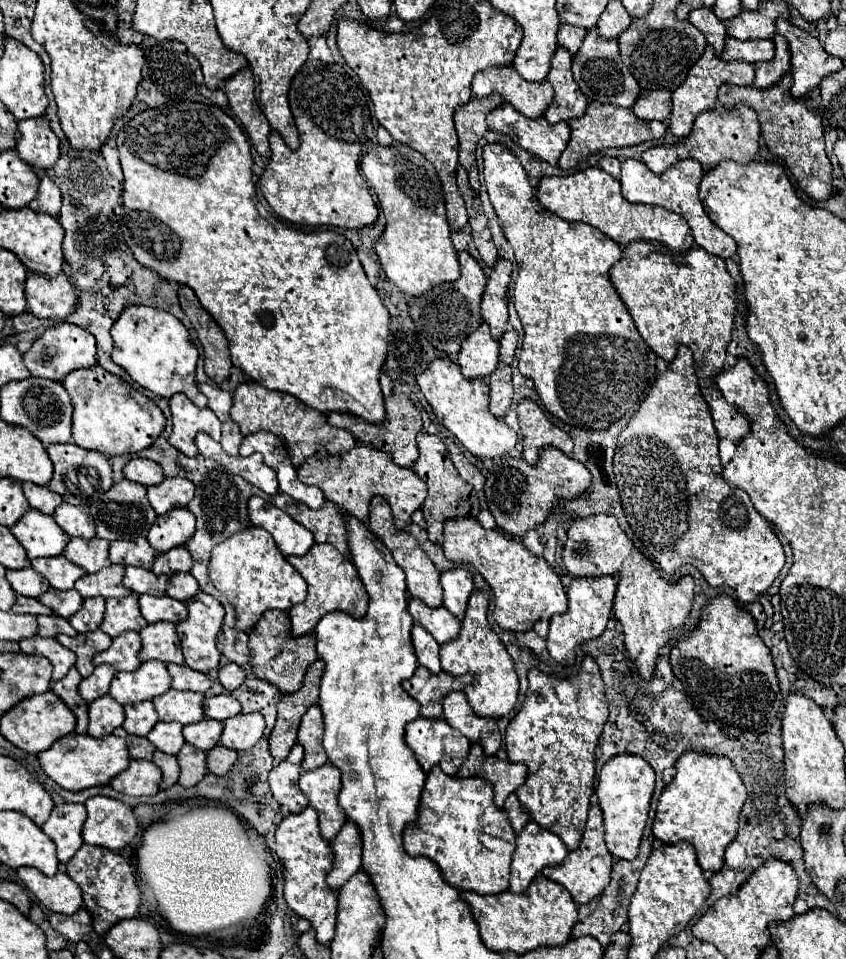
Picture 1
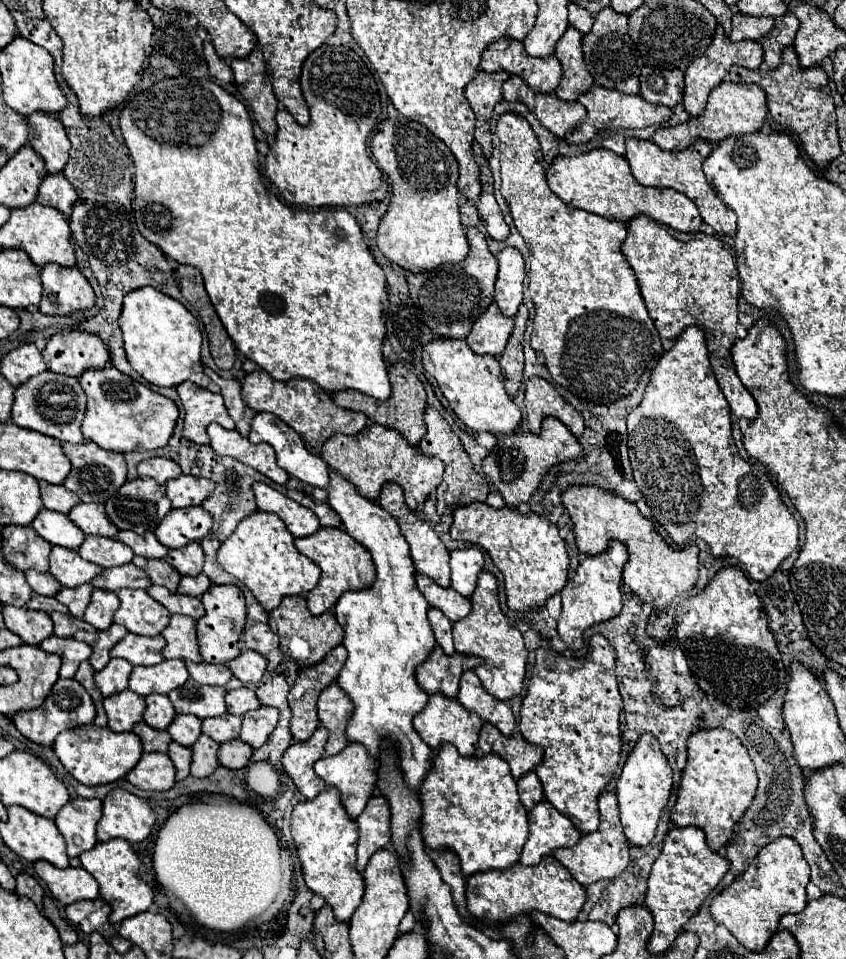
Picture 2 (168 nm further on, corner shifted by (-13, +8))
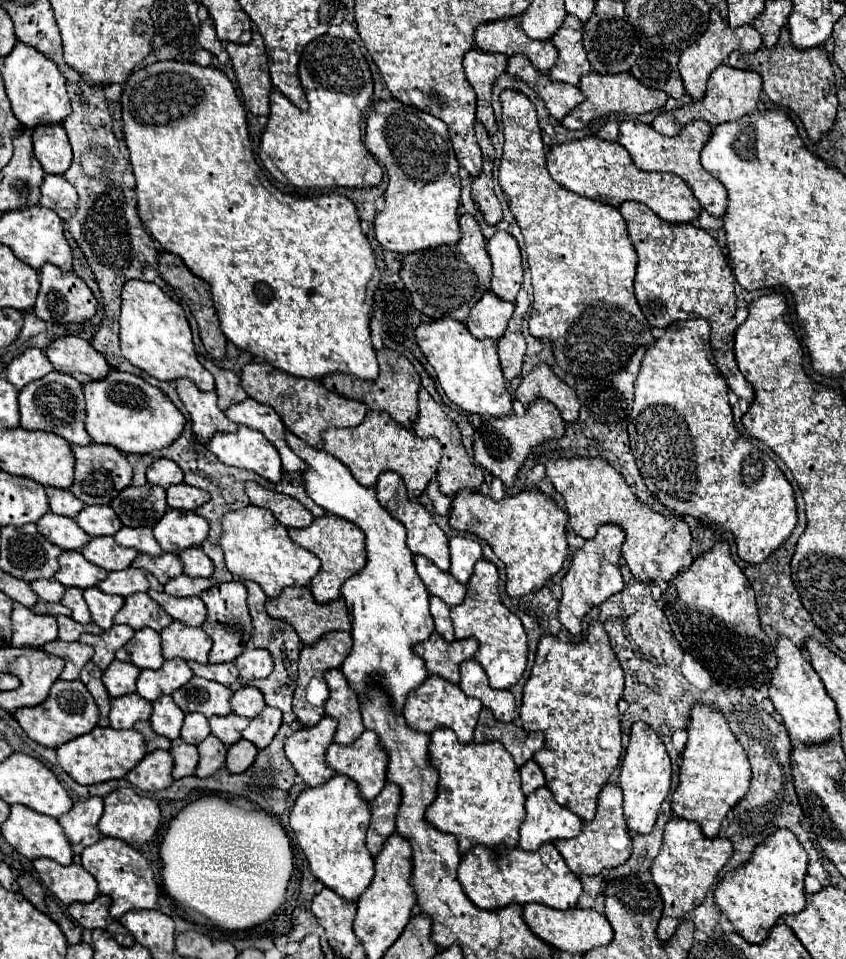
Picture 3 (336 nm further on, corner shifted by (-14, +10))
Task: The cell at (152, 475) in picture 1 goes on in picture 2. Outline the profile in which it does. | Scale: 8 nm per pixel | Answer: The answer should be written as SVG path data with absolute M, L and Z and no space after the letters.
M152 457L152 459L144 459L138 465L138 475L150 477L160 485L164 485L168 479L176 479L178 475L182 475L182 469L176 461L170 461L166 457Z

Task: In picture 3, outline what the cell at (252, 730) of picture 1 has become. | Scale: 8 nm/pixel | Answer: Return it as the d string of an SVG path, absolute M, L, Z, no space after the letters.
M265 707L255 719L251 719L249 727L243 731L243 739L251 741L257 749L265 749L281 727L281 711L275 707Z

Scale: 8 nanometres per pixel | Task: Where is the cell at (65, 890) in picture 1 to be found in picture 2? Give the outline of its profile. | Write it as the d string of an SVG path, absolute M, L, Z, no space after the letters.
M36 861L34 869L36 869L38 877L48 885L52 895L58 901L62 901L64 905L98 897L96 879L82 867L58 869L58 867L50 865L48 861Z

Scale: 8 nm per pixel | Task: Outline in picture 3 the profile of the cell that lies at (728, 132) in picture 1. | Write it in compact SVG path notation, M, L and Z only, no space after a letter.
M719 65L709 81L707 81L707 91L705 91L705 97L703 99L697 99L697 101L691 101L679 109L673 109L673 111L667 111L667 113L659 113L655 119L653 119L653 129L659 131L661 135L667 135L667 137L673 137L675 133L679 133L683 129L683 125L687 125L687 121L693 121L693 119L703 119L707 121L711 127L713 125L719 125L719 123L725 123L725 121L733 121L733 119L739 119L751 111L757 109L757 101L759 101L759 93L761 93L761 77L759 73L753 73L753 71L743 71L743 69L735 69L731 65Z

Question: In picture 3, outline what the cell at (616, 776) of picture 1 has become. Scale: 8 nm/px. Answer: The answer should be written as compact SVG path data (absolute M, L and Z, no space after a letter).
M637 721L631 727L631 739L621 763L619 785L623 789L623 811L625 811L627 827L635 833L651 833L661 803L669 793L671 761L661 737L643 721Z

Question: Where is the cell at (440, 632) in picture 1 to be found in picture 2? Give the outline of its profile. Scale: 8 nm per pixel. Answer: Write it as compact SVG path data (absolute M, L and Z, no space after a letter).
M416 573L416 583L420 593L426 597L426 601L430 603L430 607L440 609L452 623L460 621L464 617L468 617L468 613L472 611L472 603L466 597L460 597L454 589L444 589L438 587L430 577Z

